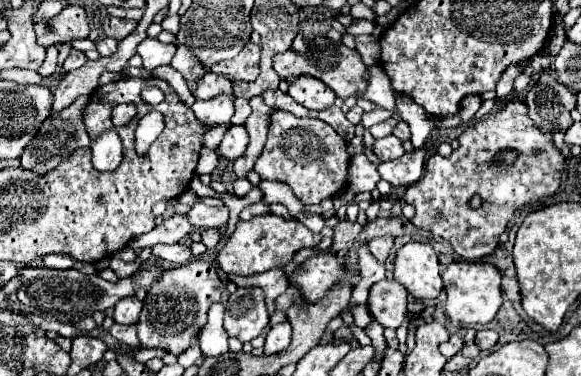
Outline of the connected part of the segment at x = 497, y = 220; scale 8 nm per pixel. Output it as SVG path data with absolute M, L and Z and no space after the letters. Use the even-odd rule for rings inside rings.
M512 101L502 109L490 113L486 119L478 121L476 125L470 125L466 131L458 135L458 143L460 147L452 151L450 157L440 157L438 153L428 157L422 179L406 189L404 201L414 205L416 215L412 217L412 223L418 229L424 229L432 235L446 239L462 259L476 261L494 253L494 249L498 247L498 237L506 231L508 221L514 217L514 213L520 207L556 193L564 171L564 157L558 149L554 149L552 135L536 129L534 121L528 117L528 109L524 101ZM504 151L516 151L518 153L516 161L510 165L498 165L496 157ZM474 195L482 199L482 205L478 209L470 207L470 199Z

